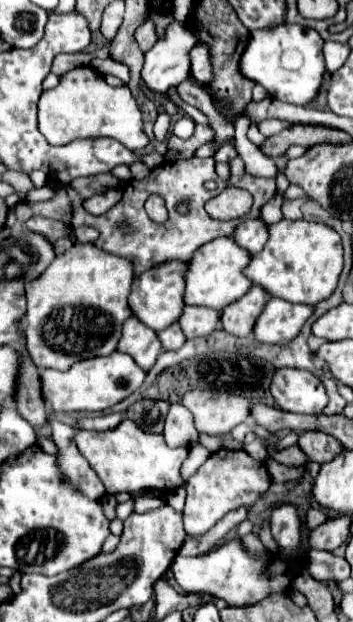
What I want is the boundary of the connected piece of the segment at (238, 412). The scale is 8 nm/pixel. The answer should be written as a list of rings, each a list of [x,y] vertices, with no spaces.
[[[194,389],[188,391],[180,403],[192,411],[198,433],[206,435],[228,435],[250,415],[250,401],[228,393]]]

